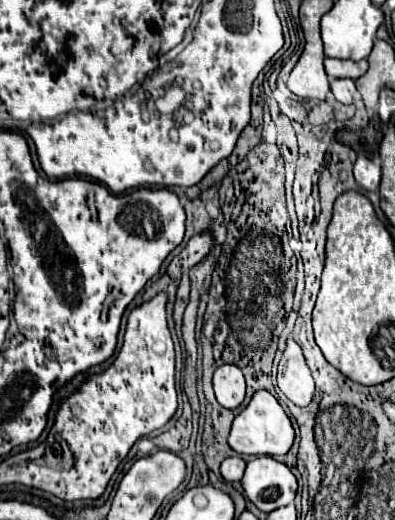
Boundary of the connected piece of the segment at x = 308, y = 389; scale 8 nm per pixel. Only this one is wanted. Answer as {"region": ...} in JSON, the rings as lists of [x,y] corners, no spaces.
{"region":[[[288,338],[286,350],[278,364],[278,388],[296,406],[308,406],[314,396],[314,378],[306,366],[302,348]]]}

